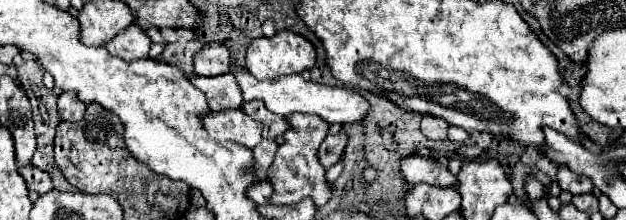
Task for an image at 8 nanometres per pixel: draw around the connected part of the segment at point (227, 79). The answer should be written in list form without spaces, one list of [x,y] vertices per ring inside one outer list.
[[[223,73],[217,77],[189,77],[191,83],[205,93],[209,109],[211,111],[225,111],[233,107],[241,107],[243,97],[239,93],[239,87],[235,85],[235,77],[231,73]]]

